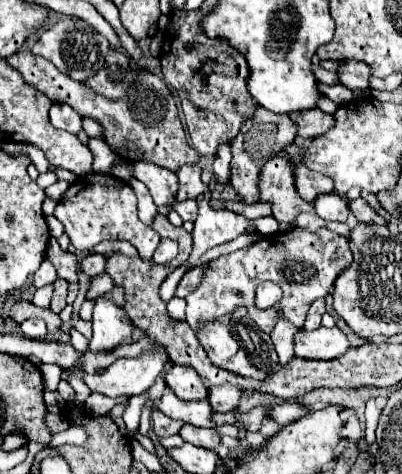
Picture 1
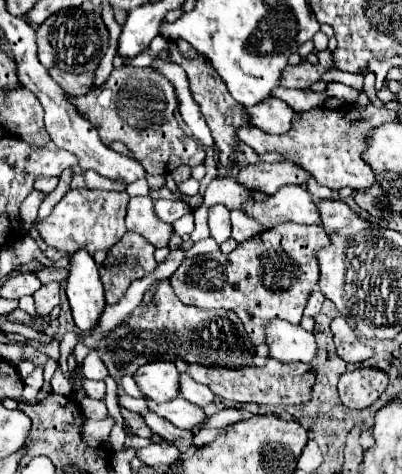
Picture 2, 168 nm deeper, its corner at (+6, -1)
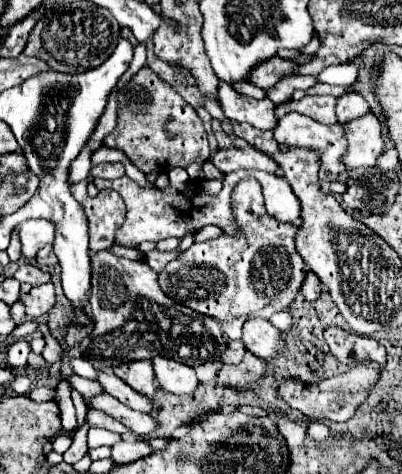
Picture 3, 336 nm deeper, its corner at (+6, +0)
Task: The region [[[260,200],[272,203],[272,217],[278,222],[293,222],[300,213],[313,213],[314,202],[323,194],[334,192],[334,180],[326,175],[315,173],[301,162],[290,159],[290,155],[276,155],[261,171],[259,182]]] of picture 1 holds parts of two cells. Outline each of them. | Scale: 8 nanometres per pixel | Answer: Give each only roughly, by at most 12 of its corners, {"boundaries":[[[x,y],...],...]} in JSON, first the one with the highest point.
{"boundaries":[[[276,155],[261,171],[260,200],[272,217],[313,213],[296,190],[296,161]],[[298,160],[296,190],[316,202],[334,192],[334,180],[315,173]]]}

